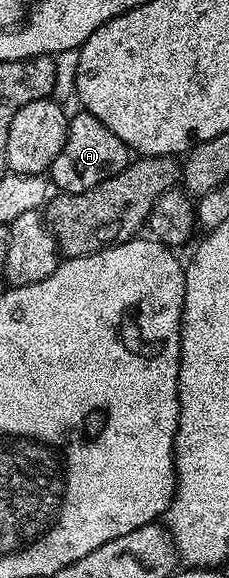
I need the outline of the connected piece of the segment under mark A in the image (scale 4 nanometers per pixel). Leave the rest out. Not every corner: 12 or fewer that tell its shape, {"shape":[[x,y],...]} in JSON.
{"shape":[[79,110],[49,180],[84,192],[129,163],[105,122]]}

